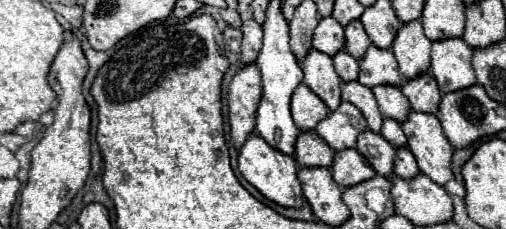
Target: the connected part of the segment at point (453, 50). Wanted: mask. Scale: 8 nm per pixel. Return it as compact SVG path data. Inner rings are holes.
M460 38L438 40L432 44L430 72L442 94L476 84L476 74L470 64L472 52L474 50Z

